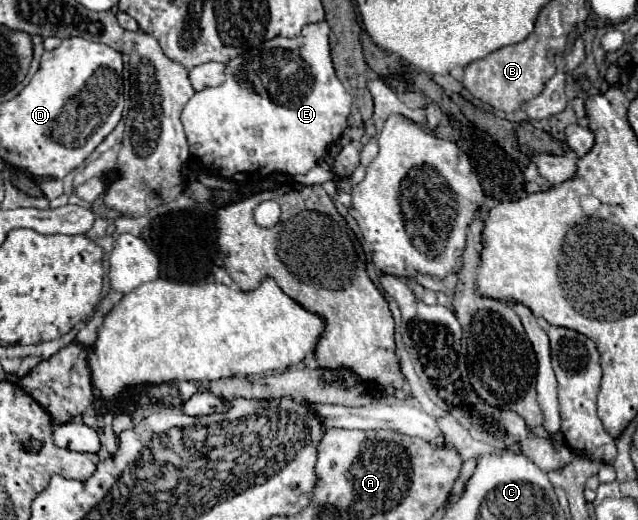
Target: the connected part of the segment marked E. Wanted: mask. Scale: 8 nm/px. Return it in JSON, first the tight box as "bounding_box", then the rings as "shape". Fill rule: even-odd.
{"bounding_box":[181,22,351,182],"shape":[[[327,22],[307,24],[297,38],[279,36],[263,42],[245,56],[231,60],[225,70],[225,82],[221,86],[195,92],[181,112],[189,152],[207,160],[211,168],[219,170],[223,176],[238,182],[246,181],[251,178],[251,174],[260,172],[285,172],[291,176],[309,172],[326,154],[329,149],[327,146],[347,128],[347,116],[351,112],[351,94],[335,76],[327,36]]]}

